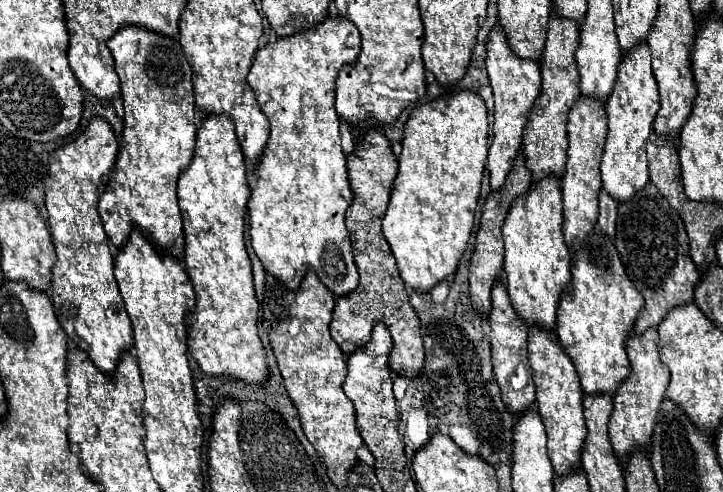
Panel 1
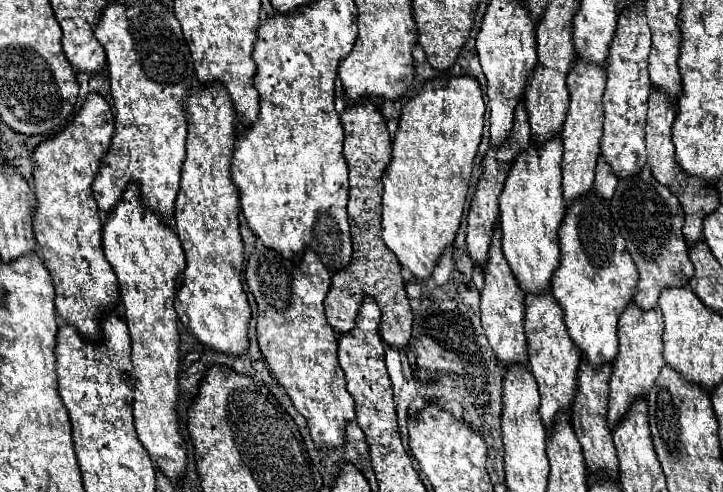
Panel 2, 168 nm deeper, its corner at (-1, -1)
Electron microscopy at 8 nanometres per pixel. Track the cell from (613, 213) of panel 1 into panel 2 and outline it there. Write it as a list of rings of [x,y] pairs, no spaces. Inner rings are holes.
[[[599,155],[597,167],[595,167],[595,191],[597,191],[601,197],[611,199],[615,187],[617,187],[617,175],[615,175],[613,169],[609,167],[609,163]]]

